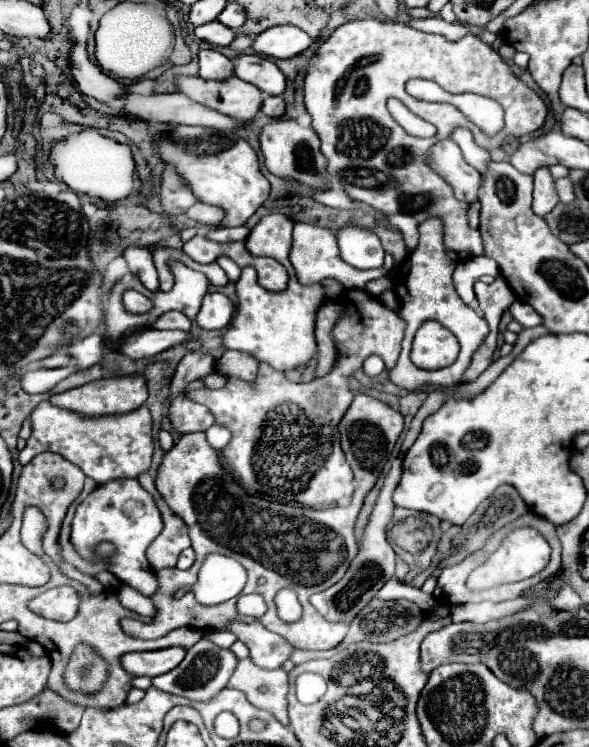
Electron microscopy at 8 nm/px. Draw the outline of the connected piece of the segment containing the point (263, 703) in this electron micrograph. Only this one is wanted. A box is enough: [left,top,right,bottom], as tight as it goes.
[228,659,288,725]

